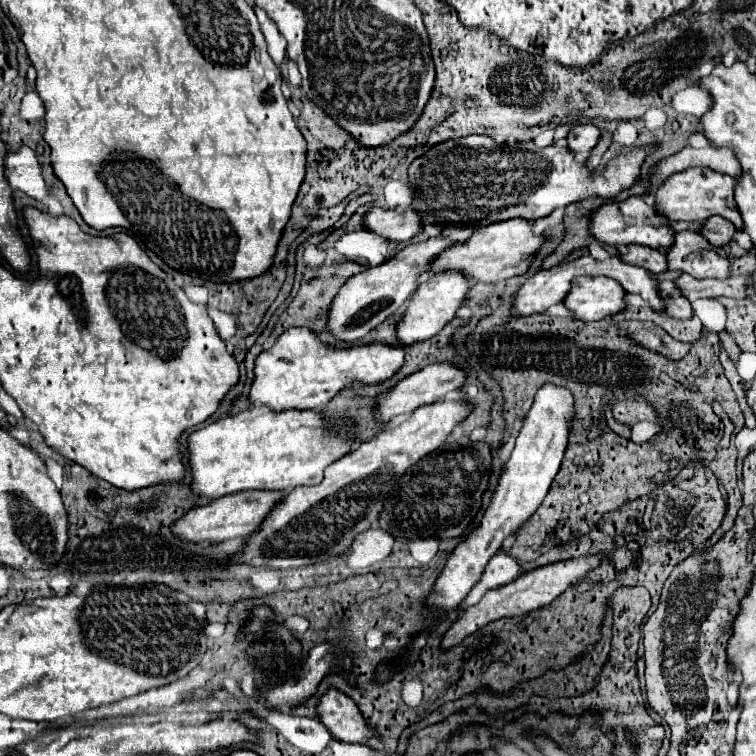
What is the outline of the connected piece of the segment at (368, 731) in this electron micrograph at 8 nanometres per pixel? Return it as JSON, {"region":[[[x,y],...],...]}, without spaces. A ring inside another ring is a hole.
{"region":[[[329,690],[321,698],[317,714],[321,722],[327,726],[327,730],[341,742],[367,746],[373,738],[379,738],[373,726],[369,726],[361,716],[357,704],[343,692]]]}

